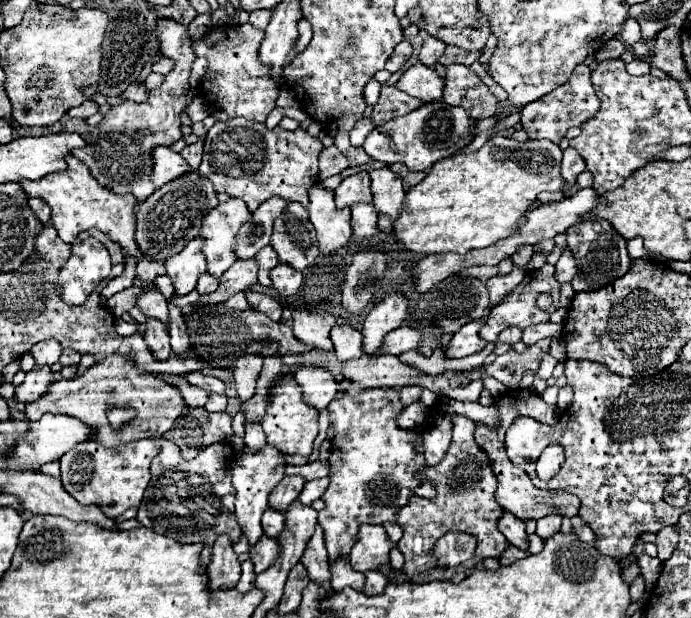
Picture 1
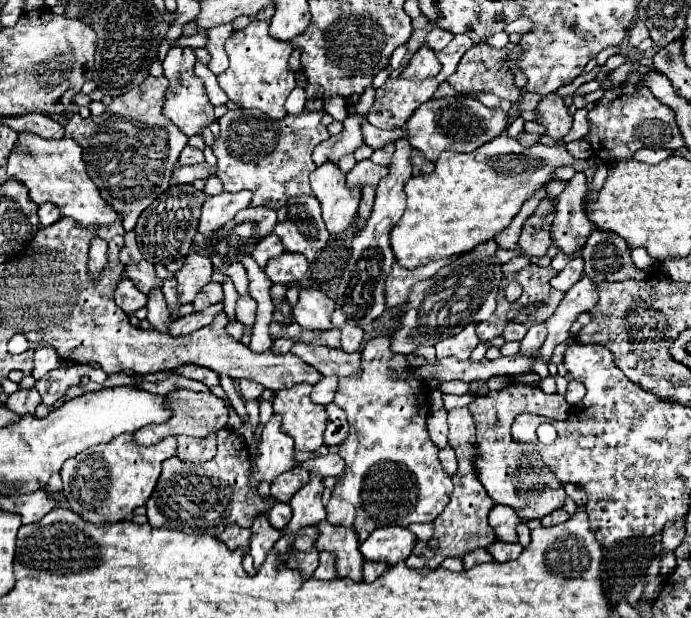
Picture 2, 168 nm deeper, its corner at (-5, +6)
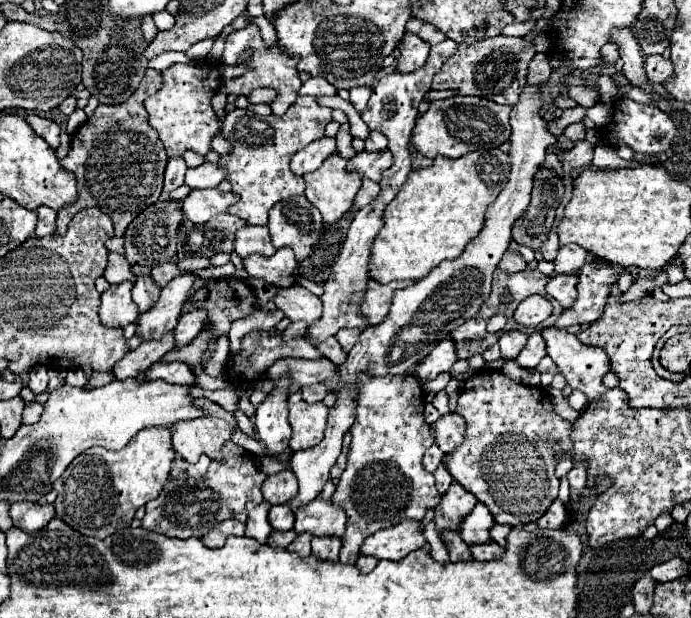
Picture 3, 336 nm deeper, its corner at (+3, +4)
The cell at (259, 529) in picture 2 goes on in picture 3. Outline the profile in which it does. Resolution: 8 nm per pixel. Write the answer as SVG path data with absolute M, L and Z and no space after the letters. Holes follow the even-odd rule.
M248 502L246 508L248 508L246 536L258 540L260 544L266 544L266 540L268 540L268 536L270 536L270 532L272 532L272 526L270 526L270 522L268 522L270 504L268 504L268 502L262 502L262 504Z

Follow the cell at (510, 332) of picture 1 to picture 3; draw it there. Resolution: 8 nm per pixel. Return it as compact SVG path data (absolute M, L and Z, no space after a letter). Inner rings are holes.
M518 330L504 332L498 340L498 344L502 348L502 358L504 360L514 360L520 354L520 350L524 348L526 340L528 340L528 336L524 332L518 332Z

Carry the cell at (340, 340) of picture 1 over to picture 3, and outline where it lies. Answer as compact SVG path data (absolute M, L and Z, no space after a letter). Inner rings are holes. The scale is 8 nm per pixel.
M340 330L336 334L336 338L338 338L338 342L340 342L340 346L342 346L344 352L350 352L352 350L352 346L358 340L358 336L360 336L360 330Z

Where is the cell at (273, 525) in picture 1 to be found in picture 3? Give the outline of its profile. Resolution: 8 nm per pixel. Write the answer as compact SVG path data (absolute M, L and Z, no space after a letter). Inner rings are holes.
M278 504L270 508L268 520L274 530L292 530L294 528L294 512L288 504Z

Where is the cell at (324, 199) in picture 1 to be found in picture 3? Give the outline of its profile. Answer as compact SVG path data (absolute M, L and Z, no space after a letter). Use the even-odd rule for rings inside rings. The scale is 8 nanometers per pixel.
M332 154L316 172L304 176L304 196L320 210L326 224L334 224L352 208L354 196L362 184L356 172L348 172L346 162L348 160L340 154Z

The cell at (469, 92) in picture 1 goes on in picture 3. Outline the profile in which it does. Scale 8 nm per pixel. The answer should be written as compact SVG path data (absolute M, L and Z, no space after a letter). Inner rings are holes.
M494 36L474 44L458 44L458 50L442 64L432 80L432 90L454 90L458 94L476 94L498 104L514 106L526 84L528 62L534 58L536 48L532 40Z

